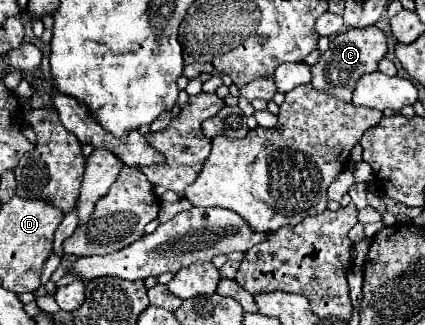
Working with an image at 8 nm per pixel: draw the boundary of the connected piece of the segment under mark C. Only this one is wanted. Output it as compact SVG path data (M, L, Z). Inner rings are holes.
M361 27L361 29L347 29L331 39L329 49L319 57L319 61L311 67L311 85L317 91L329 93L345 103L351 101L355 83L365 75L377 71L379 61L387 53L387 37L377 27Z

